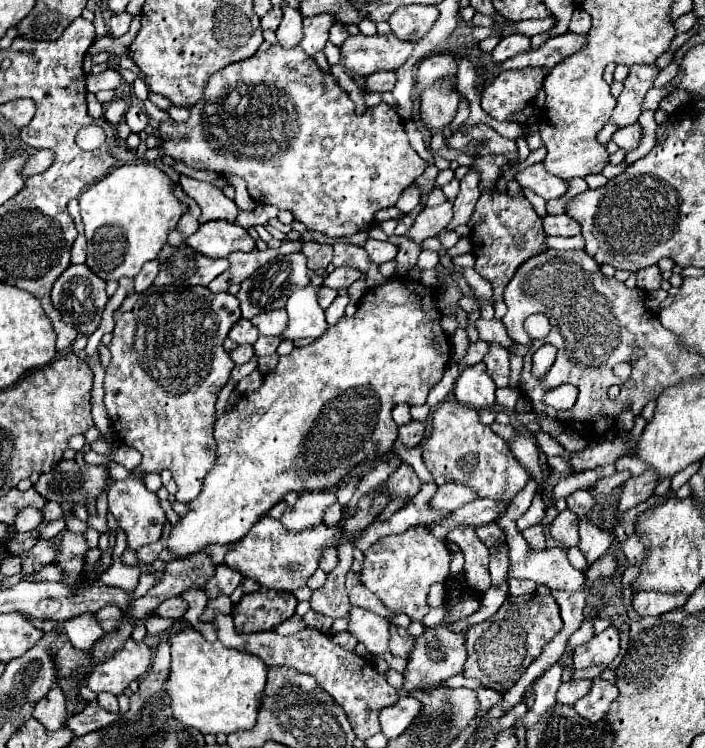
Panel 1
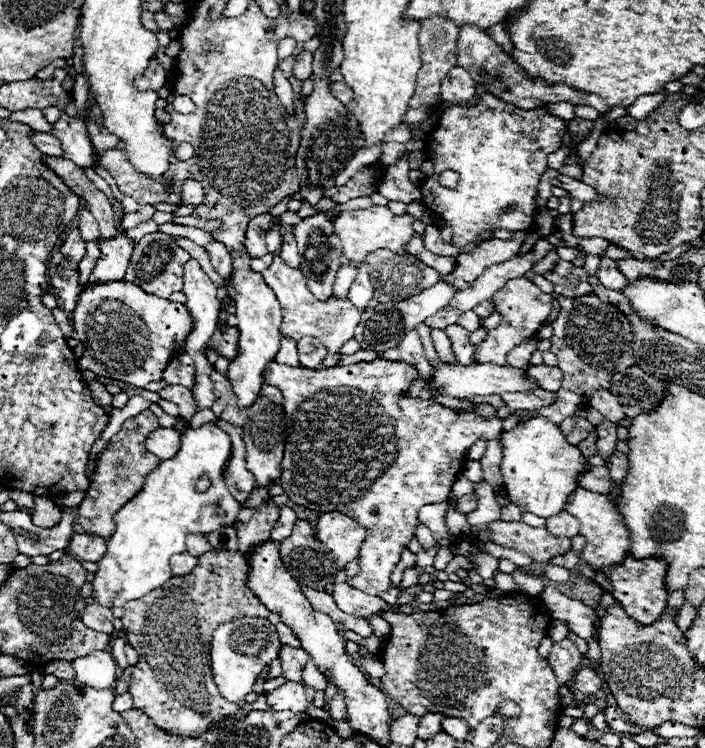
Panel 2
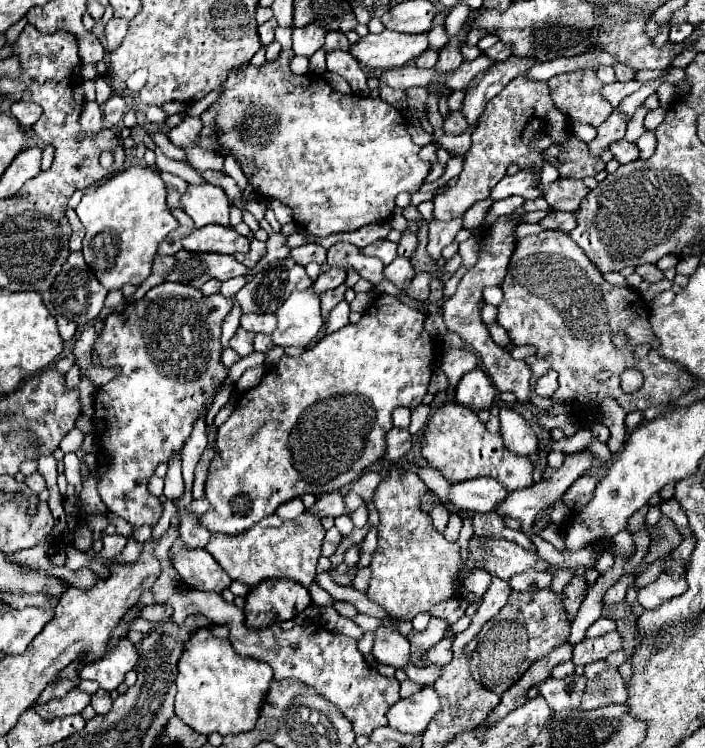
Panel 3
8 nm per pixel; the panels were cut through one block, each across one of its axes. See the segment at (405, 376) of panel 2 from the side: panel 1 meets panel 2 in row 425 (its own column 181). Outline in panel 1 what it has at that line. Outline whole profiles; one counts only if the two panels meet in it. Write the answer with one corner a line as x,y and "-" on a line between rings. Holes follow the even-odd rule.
150,286
146,292
132,292
122,306
114,312
114,336
110,342
110,368
106,370
104,380
104,404
110,420
114,422
114,434
130,448
136,448
142,454
138,468
124,480
112,480
108,486
108,510
118,520
118,526
128,536
128,546
132,550
154,544
164,528
166,516
155,493
148,492
144,486
144,476
150,472
160,472
164,468
172,470
174,480
178,482
178,500
192,502
200,490
202,480
214,464
216,442
212,436
214,426
214,404
218,392
230,378
234,362
224,350
222,342
228,336
230,328
240,320
238,298
228,292
212,294
208,288
158,288

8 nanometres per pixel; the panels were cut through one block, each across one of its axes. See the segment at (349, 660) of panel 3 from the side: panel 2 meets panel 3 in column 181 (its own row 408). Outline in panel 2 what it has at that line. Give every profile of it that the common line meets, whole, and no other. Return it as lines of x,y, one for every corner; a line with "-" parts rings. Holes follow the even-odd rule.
598,388
598,390
592,394
590,406
596,408
606,420
614,420
614,422
616,422
616,420
626,418
624,412
622,412
622,406
618,406
616,396
614,396
610,390
606,390
606,388

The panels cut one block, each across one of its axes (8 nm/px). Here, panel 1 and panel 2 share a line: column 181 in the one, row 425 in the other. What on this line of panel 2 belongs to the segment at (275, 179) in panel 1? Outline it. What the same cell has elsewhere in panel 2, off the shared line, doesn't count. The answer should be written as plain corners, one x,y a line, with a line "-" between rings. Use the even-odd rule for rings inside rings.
144,410
144,412
128,418
122,424
120,432
110,438
106,450
98,458
96,474
90,478
88,494
86,494
86,498
78,506
76,522
84,528
84,532
96,534
96,536
102,536
102,538
110,538
114,534
114,530
116,530
114,514
128,500
134,498
134,494
144,484
144,476
150,474
158,466
158,458
154,454
146,452
146,448
144,448
144,442
148,438
148,434
158,430
158,428
160,428
158,418
150,410

